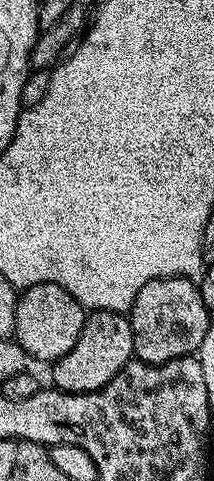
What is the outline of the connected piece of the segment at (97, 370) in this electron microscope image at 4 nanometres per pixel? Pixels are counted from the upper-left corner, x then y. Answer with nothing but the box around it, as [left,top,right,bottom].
[53,310,134,394]

